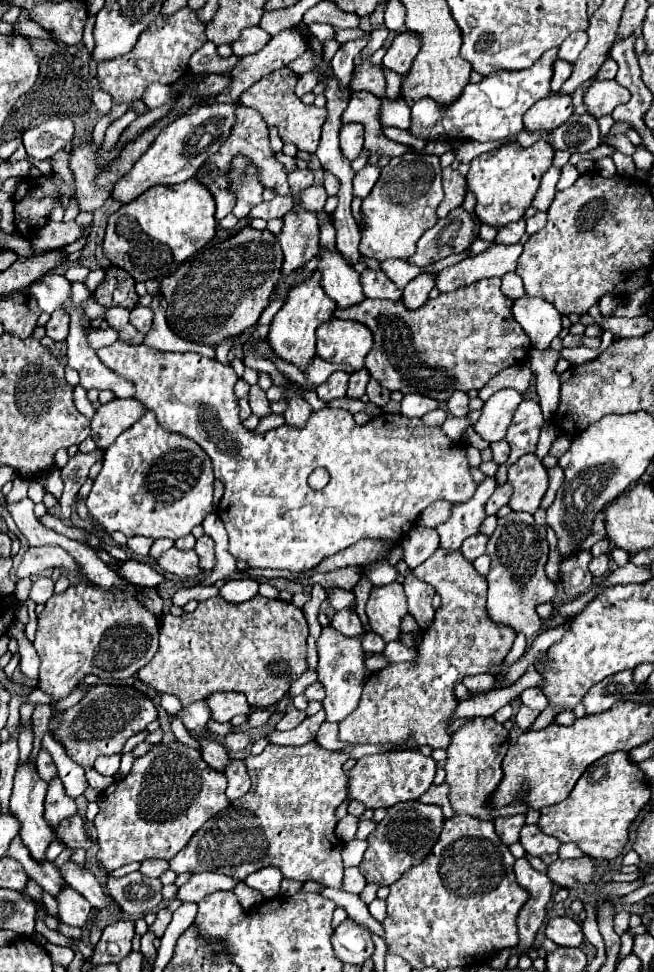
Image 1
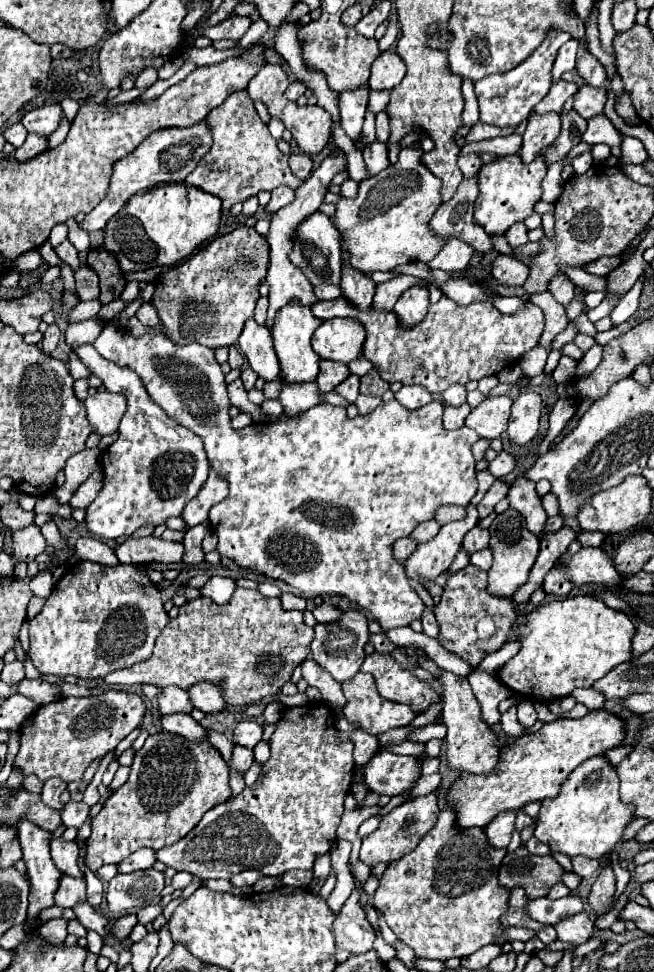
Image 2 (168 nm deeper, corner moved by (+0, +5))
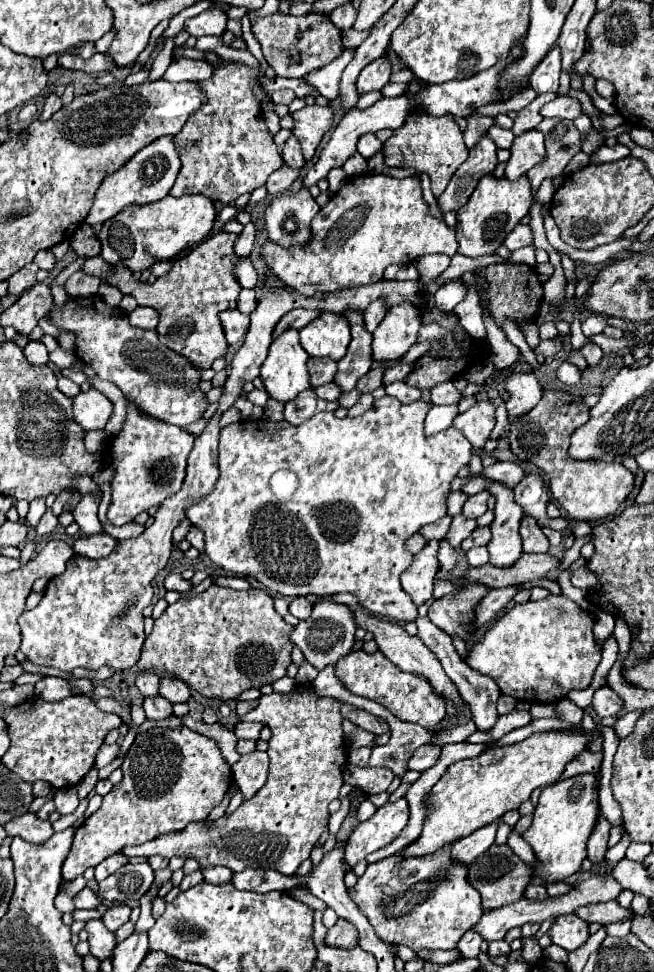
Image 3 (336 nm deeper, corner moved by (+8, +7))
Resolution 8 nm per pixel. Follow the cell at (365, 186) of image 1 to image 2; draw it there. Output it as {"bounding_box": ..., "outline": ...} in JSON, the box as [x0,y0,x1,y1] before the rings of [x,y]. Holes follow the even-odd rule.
{"bounding_box":[362,141,390,175],"outline":[[[374,141],[372,145],[362,149],[364,153],[364,163],[366,163],[366,171],[368,175],[376,175],[380,171],[384,171],[390,161],[388,161],[388,153],[386,153],[386,145],[380,141]]]}

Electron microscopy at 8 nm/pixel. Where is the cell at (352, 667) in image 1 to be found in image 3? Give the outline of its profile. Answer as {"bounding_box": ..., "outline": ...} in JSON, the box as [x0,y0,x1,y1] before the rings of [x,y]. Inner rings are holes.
{"bounding_box":[290,599,356,669],"outline":[[[322,599],[314,605],[312,615],[304,621],[300,621],[292,631],[290,631],[290,641],[304,653],[306,661],[310,665],[314,665],[316,669],[324,669],[326,665],[334,665],[336,659],[340,659],[342,655],[352,651],[354,645],[354,631],[356,631],[356,623],[350,617],[352,613],[348,611],[348,607],[338,605],[330,599]]]}

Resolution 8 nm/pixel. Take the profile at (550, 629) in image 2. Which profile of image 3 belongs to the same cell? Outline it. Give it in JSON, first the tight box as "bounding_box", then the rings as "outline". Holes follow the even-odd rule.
{"bounding_box":[466,595,600,703],"outline":[[[564,595],[514,605],[472,645],[466,663],[492,677],[502,695],[518,701],[554,703],[564,699],[568,691],[586,689],[592,683],[600,663],[600,645],[594,641],[592,623],[594,617]]]}

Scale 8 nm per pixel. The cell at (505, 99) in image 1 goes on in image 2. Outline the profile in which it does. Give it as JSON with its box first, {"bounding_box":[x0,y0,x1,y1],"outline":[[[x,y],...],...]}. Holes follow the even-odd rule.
{"bounding_box":[474,31,572,127],"outline":[[[552,31],[552,33],[548,33],[548,37],[540,45],[540,49],[536,49],[536,53],[532,53],[532,57],[528,57],[528,61],[522,61],[516,69],[512,69],[508,73],[488,75],[488,77],[480,79],[474,85],[476,93],[478,93],[478,103],[480,103],[480,121],[486,125],[496,125],[496,127],[516,127],[518,123],[528,119],[530,113],[534,111],[534,105],[540,103],[542,97],[552,87],[552,65],[554,65],[558,49],[568,39],[572,39],[570,33]]]}

